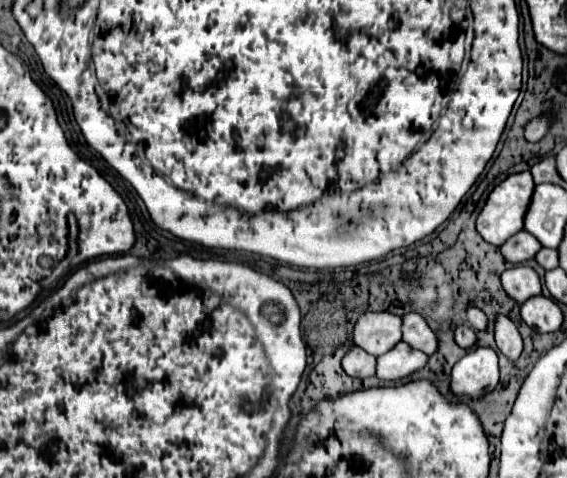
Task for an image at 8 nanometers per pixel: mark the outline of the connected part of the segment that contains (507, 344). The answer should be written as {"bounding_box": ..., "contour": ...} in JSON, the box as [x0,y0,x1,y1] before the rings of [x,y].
{"bounding_box":[495,316,523,362],"contour":[[[499,316],[499,320],[495,322],[495,342],[499,352],[505,354],[511,362],[515,362],[523,352],[521,334],[507,316]]]}

